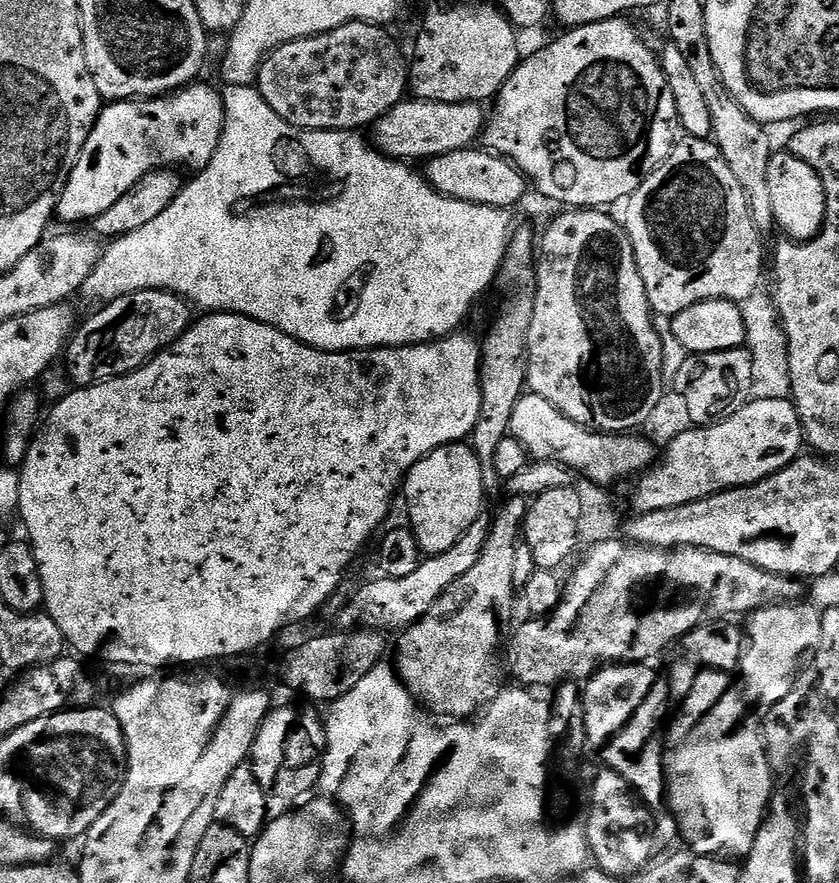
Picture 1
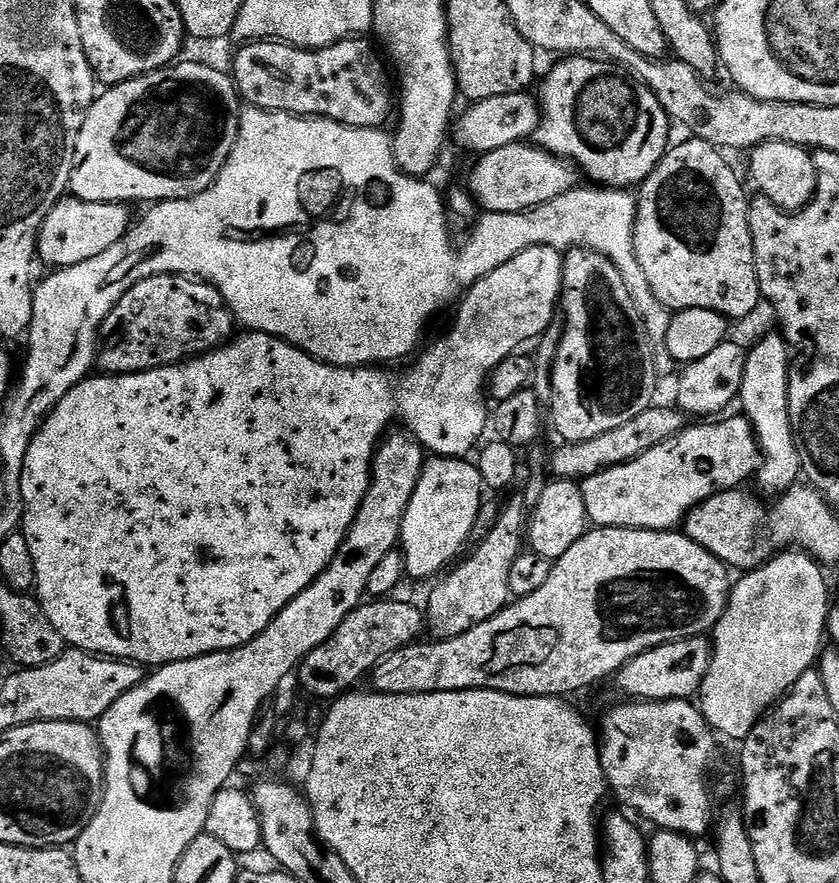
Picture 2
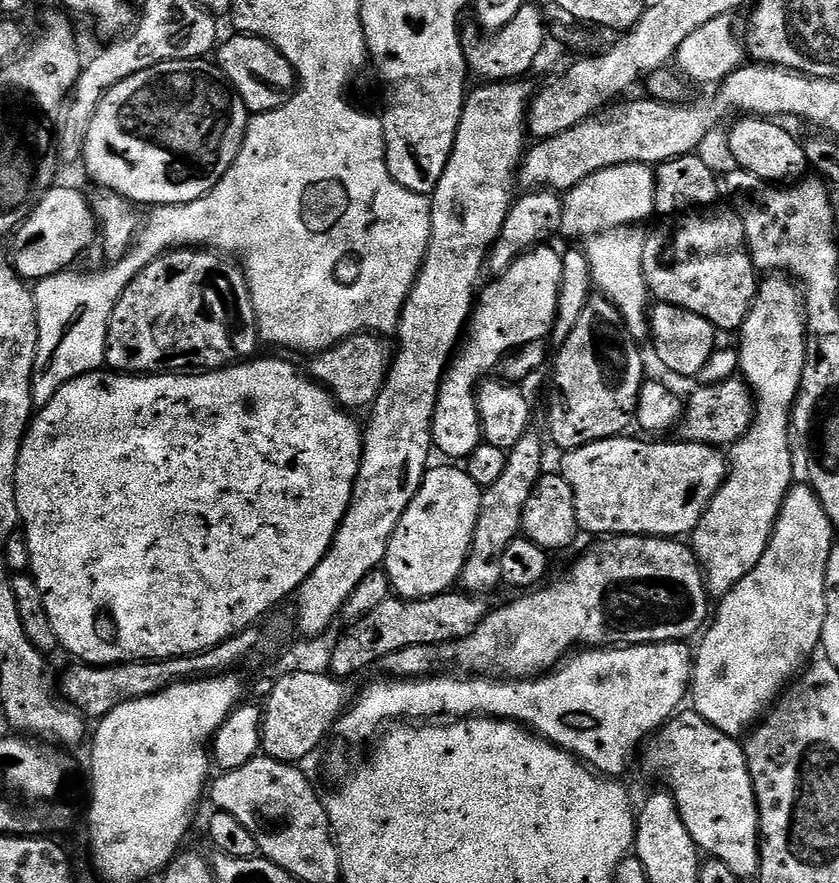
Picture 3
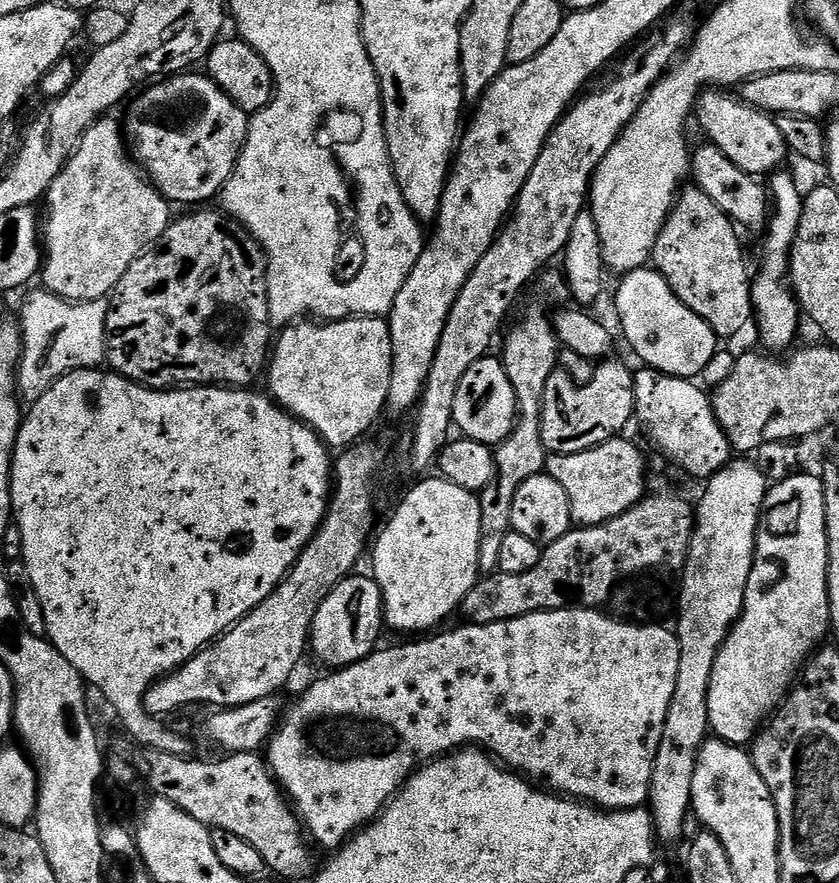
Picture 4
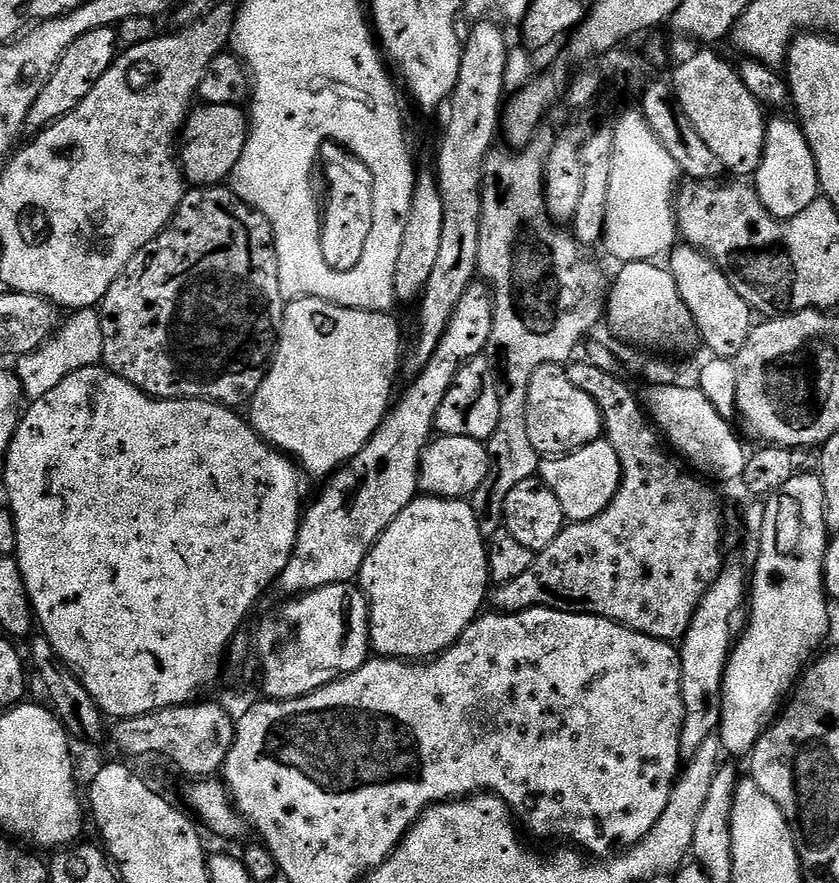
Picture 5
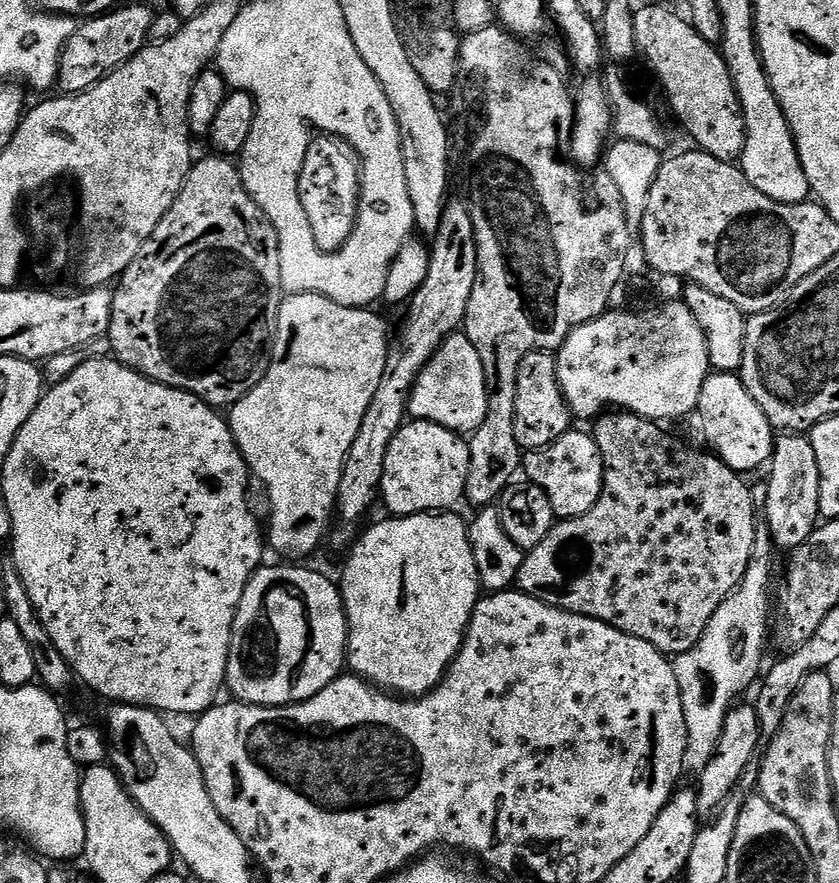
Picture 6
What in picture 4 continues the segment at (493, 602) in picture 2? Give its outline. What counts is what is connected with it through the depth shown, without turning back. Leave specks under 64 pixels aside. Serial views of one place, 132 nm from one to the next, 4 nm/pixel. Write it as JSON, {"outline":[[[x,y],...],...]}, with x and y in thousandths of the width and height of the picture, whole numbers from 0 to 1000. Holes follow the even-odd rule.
{"outline":[[[629,344],[620,364],[610,371],[605,382],[602,379],[598,407],[603,428],[608,428],[608,437],[613,437],[615,452],[615,481],[610,490],[590,504],[591,540],[571,558],[574,573],[574,600],[570,632],[573,649],[585,650],[594,644],[594,626],[598,624],[598,613],[610,601],[608,591],[608,573],[613,573],[613,558],[617,550],[627,546],[627,541],[636,541],[650,533],[654,513],[646,501],[646,455],[651,446],[651,433],[656,433],[659,421],[665,417],[665,404],[670,391],[660,375],[660,362],[644,344]]]}

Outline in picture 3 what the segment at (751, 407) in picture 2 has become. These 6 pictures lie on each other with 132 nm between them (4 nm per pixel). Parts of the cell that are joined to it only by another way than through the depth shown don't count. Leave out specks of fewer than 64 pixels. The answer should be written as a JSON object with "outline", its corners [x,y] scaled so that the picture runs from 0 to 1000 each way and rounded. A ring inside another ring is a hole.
{"outline":[[[915,310],[905,318],[896,350],[887,370],[880,377],[880,384],[881,425],[896,442],[901,455],[901,472],[897,473],[890,492],[878,503],[871,504],[868,542],[839,579],[839,586],[832,591],[832,596],[822,605],[822,619],[830,626],[834,642],[839,644],[839,656],[845,672],[853,677],[861,677],[870,668],[875,668],[875,664],[880,664],[880,659],[884,659],[889,650],[894,650],[894,646],[903,641],[920,608],[932,569],[939,562],[939,556],[946,552],[944,503],[939,499],[939,485],[942,489],[944,463],[958,427],[963,404],[963,373],[955,327],[938,311]]]}

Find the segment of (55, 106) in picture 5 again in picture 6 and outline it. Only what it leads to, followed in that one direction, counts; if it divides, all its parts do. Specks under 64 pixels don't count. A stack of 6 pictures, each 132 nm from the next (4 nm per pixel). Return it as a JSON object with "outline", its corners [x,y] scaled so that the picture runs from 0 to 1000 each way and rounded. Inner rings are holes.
{"outline":[[[153,5],[139,7],[123,18],[111,18],[101,22],[92,31],[91,36],[79,48],[72,62],[72,78],[69,79],[69,100],[73,105],[89,106],[101,104],[122,93],[136,79],[141,79],[155,66],[163,63],[178,49],[176,40],[181,36],[181,14],[172,5]]]}

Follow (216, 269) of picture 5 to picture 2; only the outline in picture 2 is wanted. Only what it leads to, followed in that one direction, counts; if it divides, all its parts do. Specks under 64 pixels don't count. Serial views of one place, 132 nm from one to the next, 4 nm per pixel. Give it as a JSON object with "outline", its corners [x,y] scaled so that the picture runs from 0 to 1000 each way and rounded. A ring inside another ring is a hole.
{"outline":[[[180,313],[160,323],[136,347],[120,369],[117,386],[118,420],[135,426],[151,426],[154,421],[178,421],[204,412],[217,412],[278,384],[277,367],[277,352],[254,322],[244,322],[242,317],[228,313]]]}

